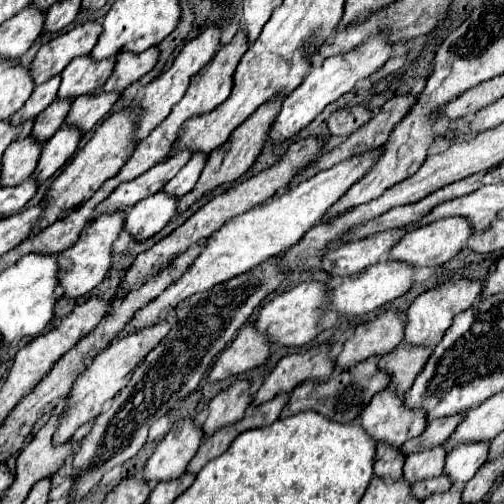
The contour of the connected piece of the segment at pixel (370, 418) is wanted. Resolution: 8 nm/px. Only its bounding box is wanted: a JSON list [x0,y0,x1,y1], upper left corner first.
[359,392,427,448]

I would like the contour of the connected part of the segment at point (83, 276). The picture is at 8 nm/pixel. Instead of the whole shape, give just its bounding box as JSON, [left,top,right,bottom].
[57,210,125,298]

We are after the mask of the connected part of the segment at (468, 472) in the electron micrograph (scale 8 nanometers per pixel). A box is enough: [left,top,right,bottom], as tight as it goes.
[445,442,489,484]

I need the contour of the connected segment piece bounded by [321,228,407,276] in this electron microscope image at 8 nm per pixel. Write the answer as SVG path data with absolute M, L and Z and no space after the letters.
M403 228L379 232L379 236L367 236L367 240L353 240L327 252L321 260L321 268L333 276L349 276L379 262L391 252L391 248L405 236Z

